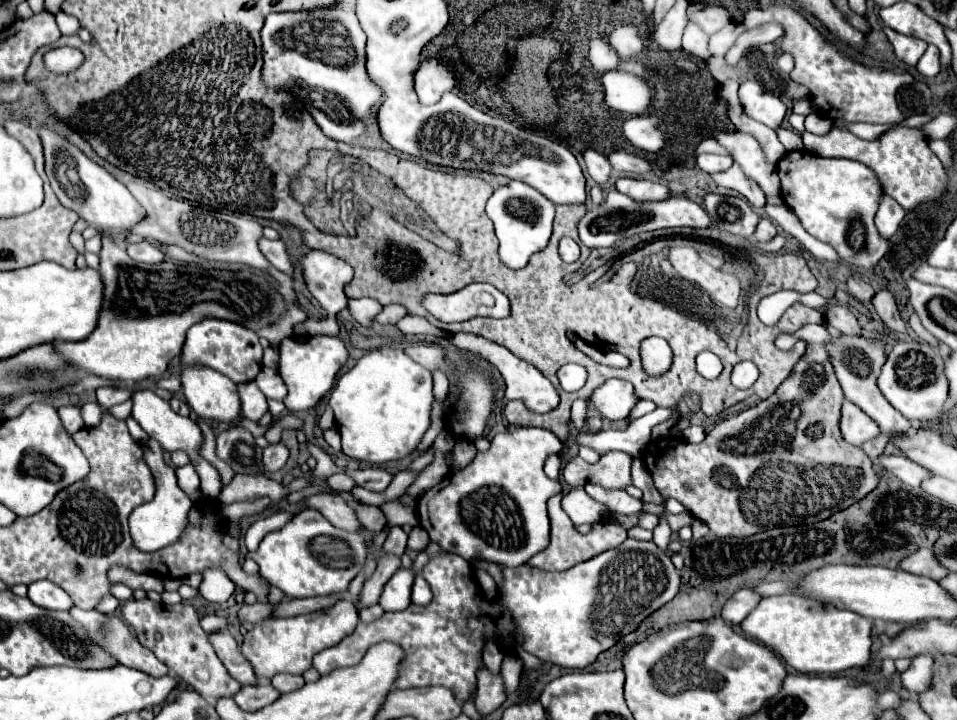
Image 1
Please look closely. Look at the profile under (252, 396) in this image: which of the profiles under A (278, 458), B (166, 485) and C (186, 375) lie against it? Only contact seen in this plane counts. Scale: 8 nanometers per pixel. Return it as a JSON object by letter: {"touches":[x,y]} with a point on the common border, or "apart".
{"A":"apart","B":"apart","C":{"touches":[239,400]}}

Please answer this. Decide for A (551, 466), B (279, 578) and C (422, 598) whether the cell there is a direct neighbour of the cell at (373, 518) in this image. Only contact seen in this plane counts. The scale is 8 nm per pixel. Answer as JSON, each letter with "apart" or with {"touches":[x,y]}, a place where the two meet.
{"A":"apart","B":{"touches":[369,530]},"C":"apart"}

